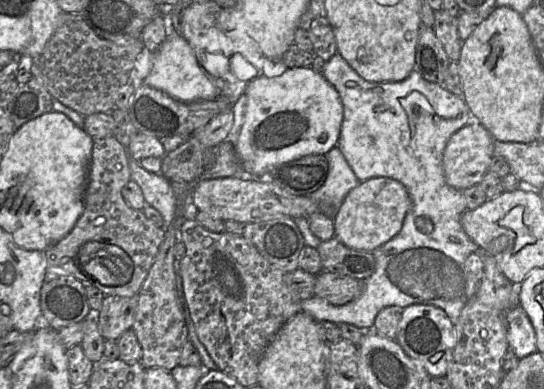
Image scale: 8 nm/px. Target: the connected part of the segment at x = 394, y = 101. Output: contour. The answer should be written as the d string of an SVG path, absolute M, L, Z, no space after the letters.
M335 53L328 61L325 62L322 70L322 75L331 85L334 86L340 96L343 105L343 120L337 147L334 147L325 154L326 160L328 162L328 173L323 185L310 195L304 196L309 196L318 205L319 212L322 212L333 219L347 194L360 182L374 177L385 177L399 181L406 188L411 198L412 206L405 216L402 228L399 233L387 241L385 244L381 245L371 252L374 255L376 261L375 271L369 278L364 281L364 289L358 298L345 305L332 305L325 299L313 296L311 298L301 300L300 305L302 311L309 314L318 322L330 321L336 324L348 323L362 329L372 330L375 318L383 308L388 306L397 306L403 309L412 304L422 304L441 308L446 312L454 324L459 318L464 306L476 294L480 283L478 277L474 273L468 272L466 269L467 258L472 253L478 253L479 247L467 236L463 230L461 224L461 216L465 210L467 210L466 200L463 196L462 190L455 189L447 184L444 176L442 160L444 149L450 137L467 123L480 123L479 120L470 111L466 102L462 98L449 92L443 85L426 81L415 69L413 69L408 77L402 81L381 83L371 82L359 76L339 53Z

